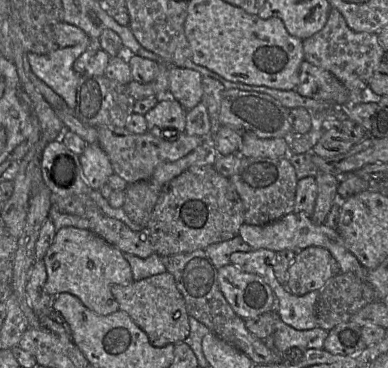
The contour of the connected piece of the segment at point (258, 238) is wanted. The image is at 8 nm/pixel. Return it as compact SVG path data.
M293 211L282 218L265 225L250 225L243 223L238 234L253 250L268 249L274 252L291 250L295 253L310 247L318 246L327 249L337 261L341 273L353 273L364 276L368 271L358 259L345 247L337 229L328 227L325 223L316 224L311 216Z

